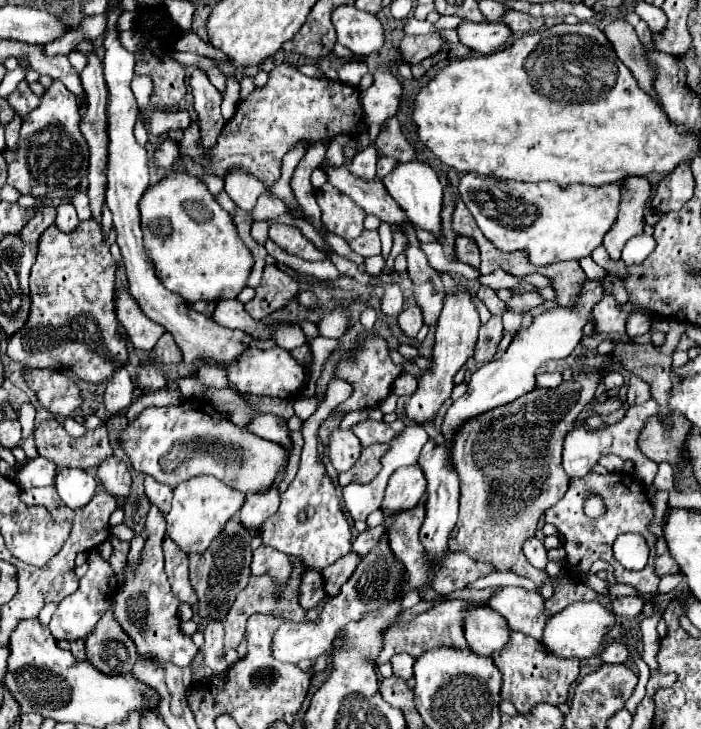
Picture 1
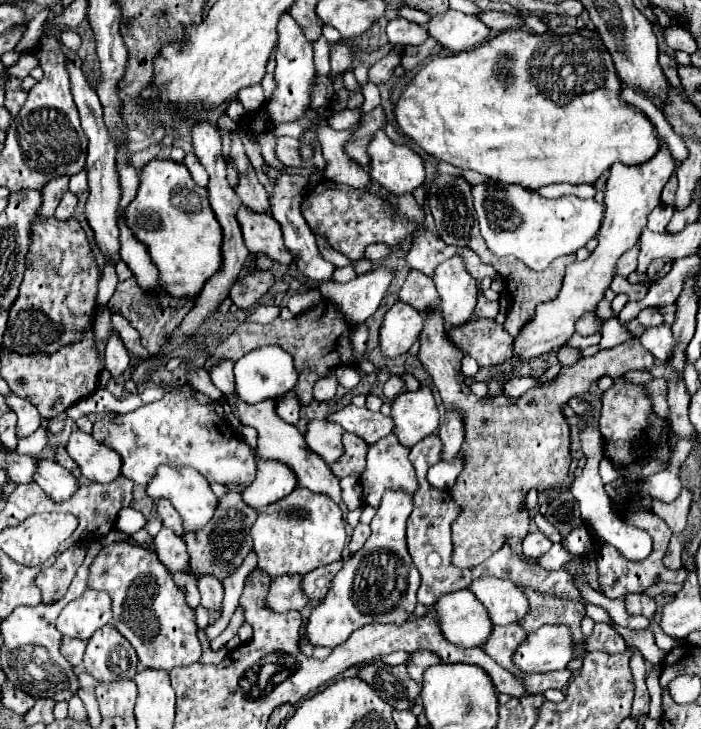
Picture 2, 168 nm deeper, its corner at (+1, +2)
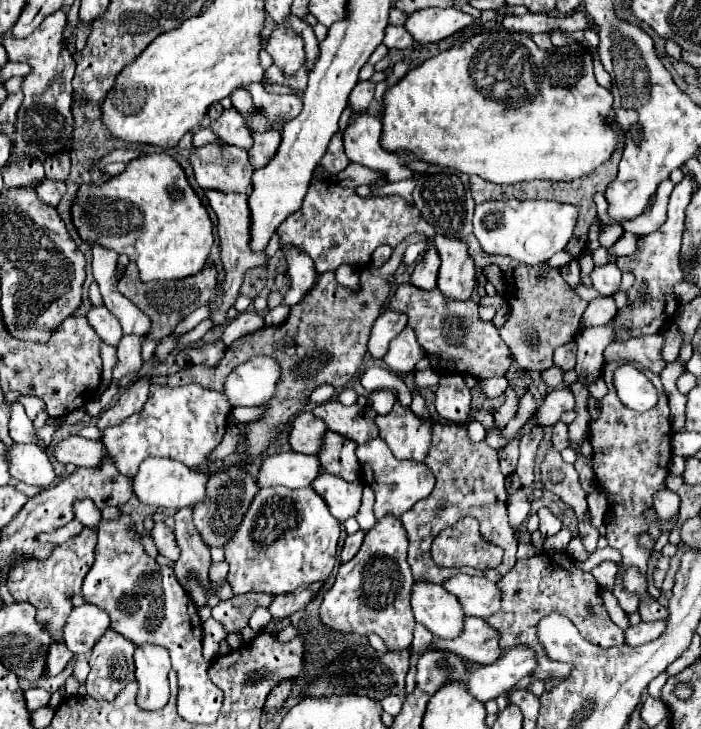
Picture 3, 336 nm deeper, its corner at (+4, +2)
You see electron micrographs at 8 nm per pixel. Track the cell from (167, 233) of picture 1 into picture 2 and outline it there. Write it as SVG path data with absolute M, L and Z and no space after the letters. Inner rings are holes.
M155 158L147 162L139 180L139 192L123 210L123 220L157 266L159 286L171 296L195 298L221 266L223 232L209 206L207 190L195 184L185 164L173 160Z

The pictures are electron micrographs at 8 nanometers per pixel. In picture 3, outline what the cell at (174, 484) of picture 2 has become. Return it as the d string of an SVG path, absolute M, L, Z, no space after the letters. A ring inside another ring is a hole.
M150 458L144 460L134 476L134 492L142 504L150 506L172 506L172 508L192 508L206 498L206 482L210 474L190 470L182 462L170 458Z

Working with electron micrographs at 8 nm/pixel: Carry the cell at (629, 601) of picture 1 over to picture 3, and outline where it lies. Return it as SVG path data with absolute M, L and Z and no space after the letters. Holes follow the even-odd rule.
M646 596L640 606L638 606L638 614L642 616L644 622L650 622L650 620L660 620L660 618L666 618L668 616L668 610L664 606L660 606L652 596Z

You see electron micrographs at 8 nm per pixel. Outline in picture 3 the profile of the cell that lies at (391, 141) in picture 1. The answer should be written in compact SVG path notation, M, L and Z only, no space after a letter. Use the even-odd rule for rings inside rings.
M342 130L334 134L334 138L330 140L328 150L326 150L326 154L324 154L322 162L320 162L322 168L324 168L328 174L332 174L332 176L336 176L338 172L342 172L342 170L350 164L348 156L344 154L344 148L342 148L342 134L344 134Z

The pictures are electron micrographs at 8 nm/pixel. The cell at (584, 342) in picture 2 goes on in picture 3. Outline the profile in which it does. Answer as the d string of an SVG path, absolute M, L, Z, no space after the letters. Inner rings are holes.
M570 340L554 350L554 364L558 364L562 370L572 370L576 364L574 356L576 356L576 342Z

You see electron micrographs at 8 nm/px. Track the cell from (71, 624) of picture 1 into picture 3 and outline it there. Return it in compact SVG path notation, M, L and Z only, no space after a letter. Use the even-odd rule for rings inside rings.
M82 604L70 612L64 624L64 644L76 656L88 654L102 636L102 632L106 632L108 628L110 618L102 608L94 604Z

